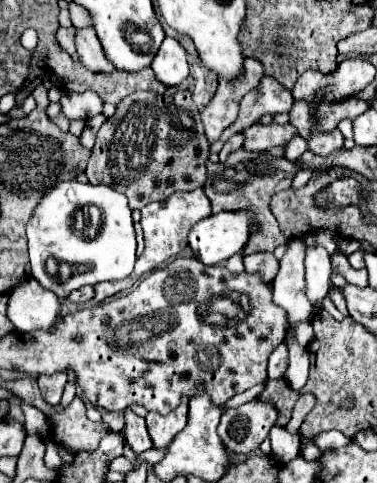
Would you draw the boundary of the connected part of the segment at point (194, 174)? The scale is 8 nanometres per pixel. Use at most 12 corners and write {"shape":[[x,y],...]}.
{"shape":[[135,91],[101,125],[85,175],[131,209],[203,187],[189,91]]}

